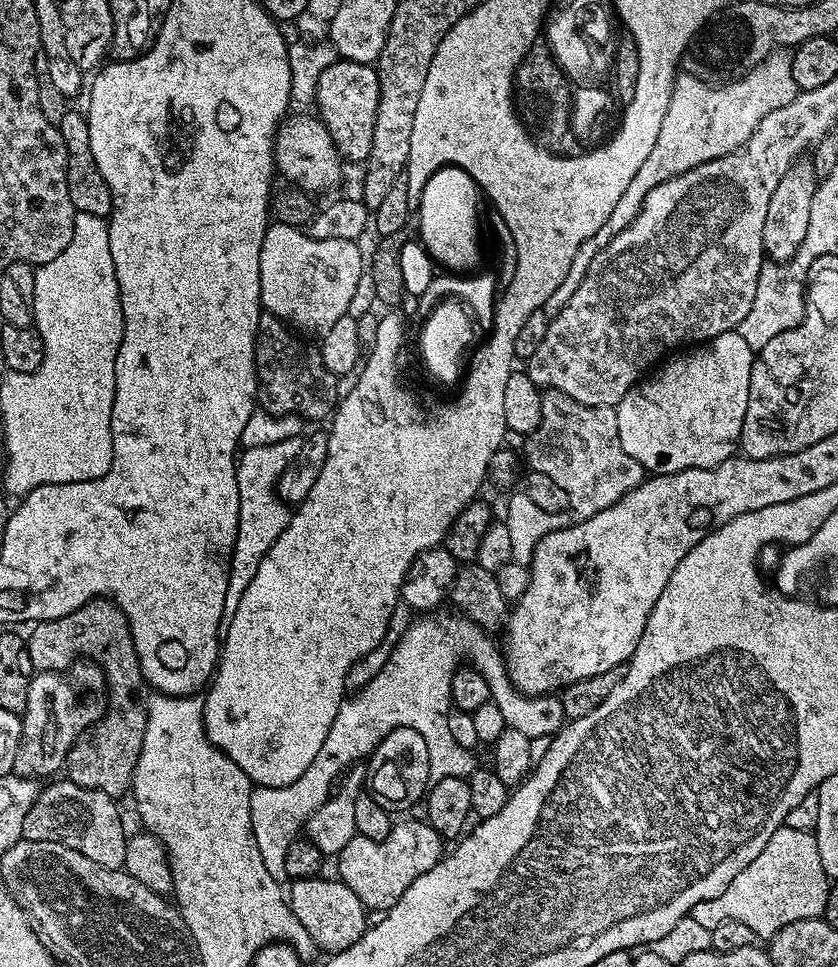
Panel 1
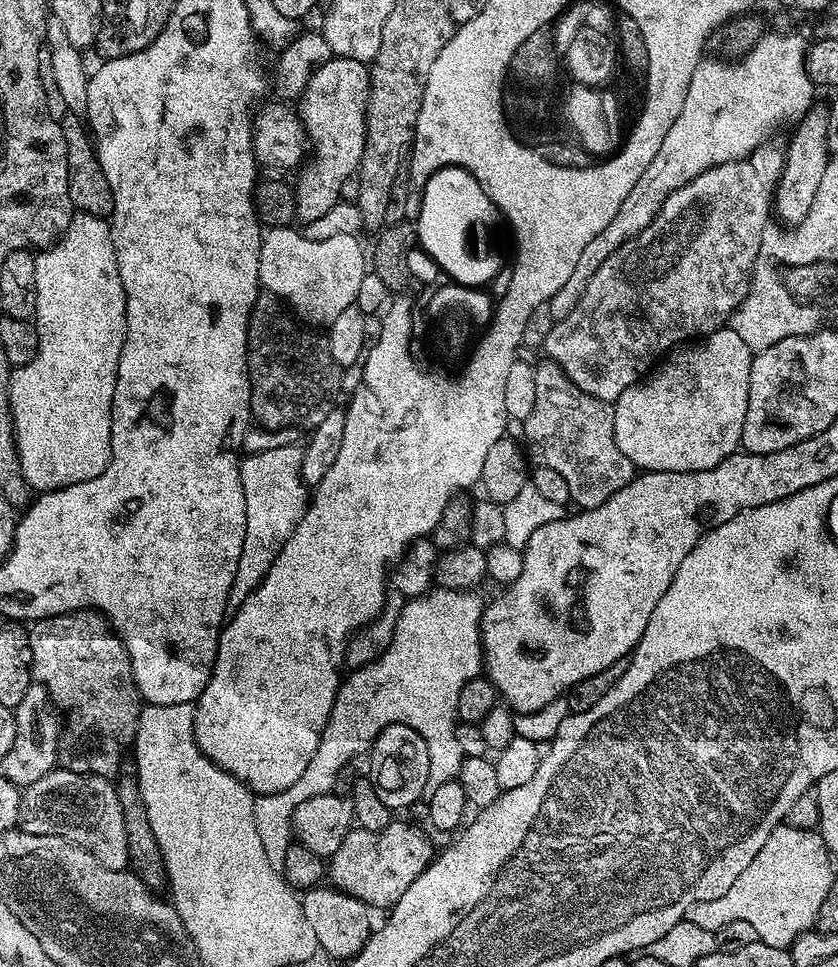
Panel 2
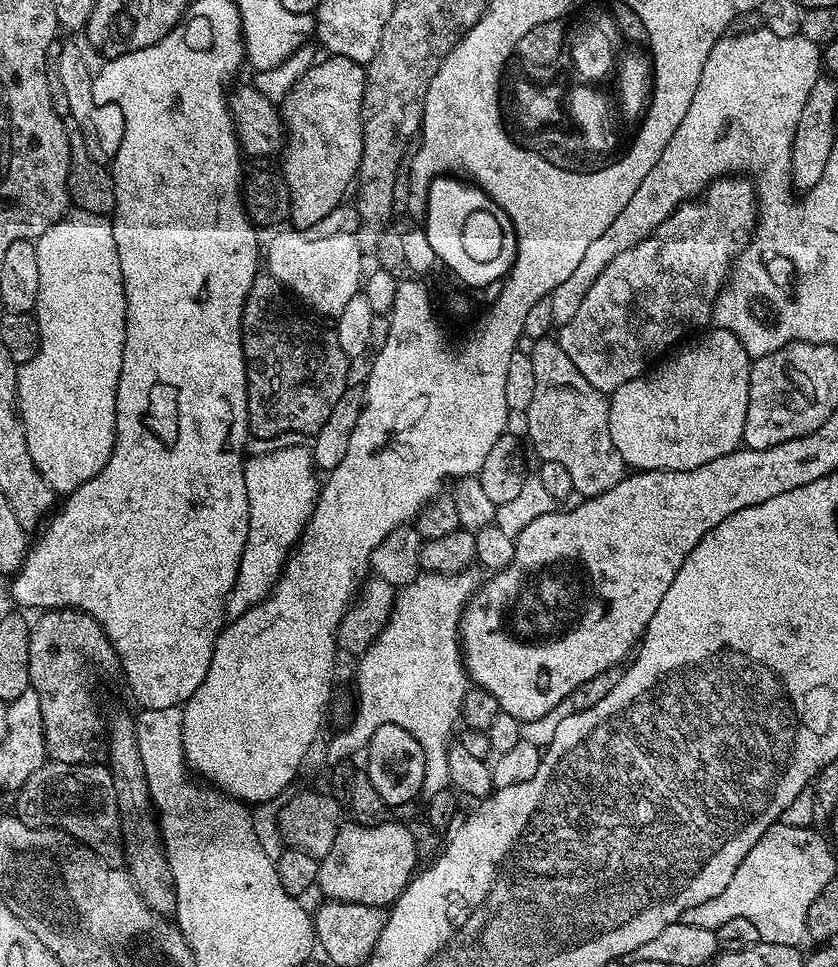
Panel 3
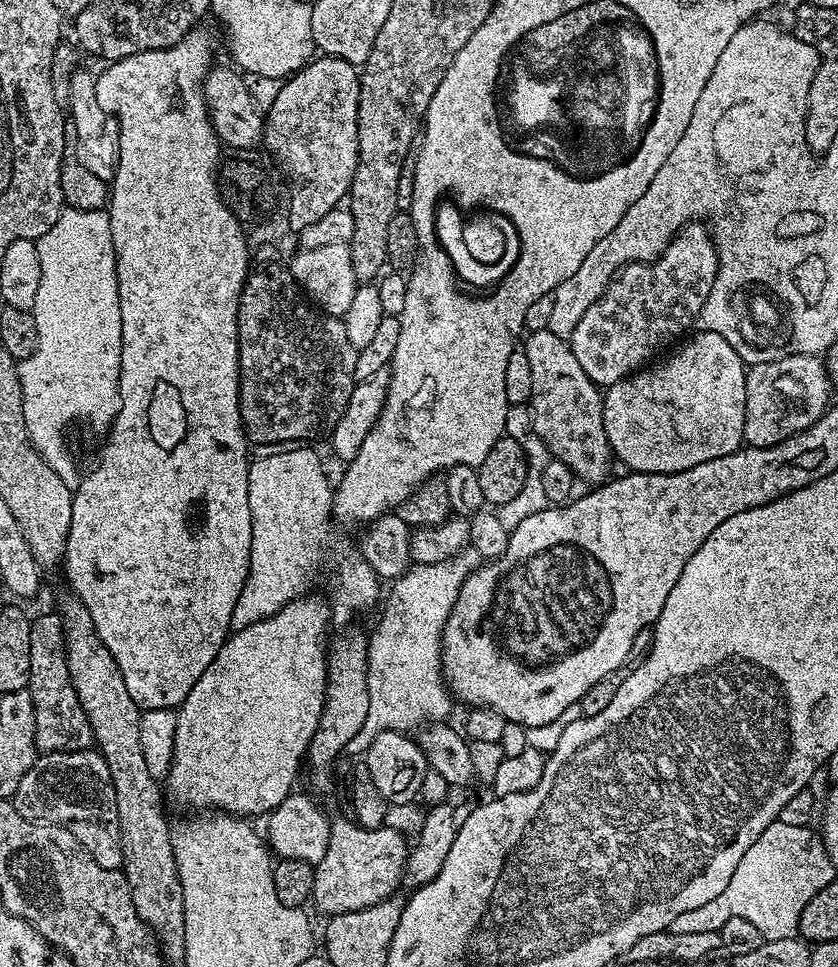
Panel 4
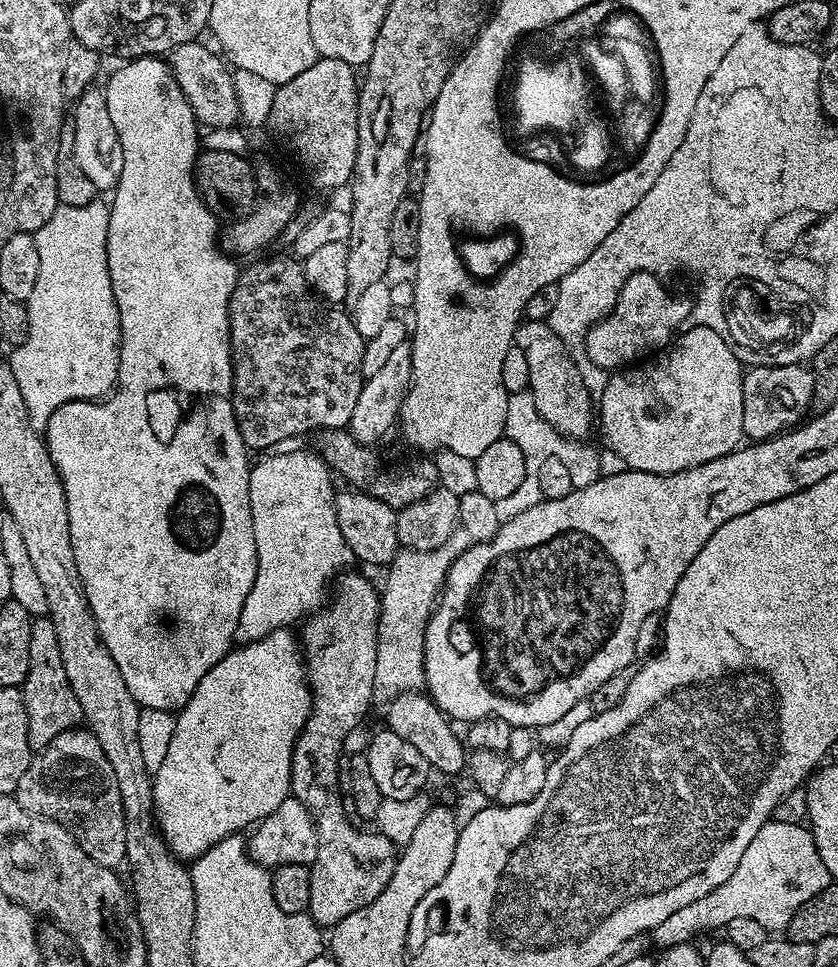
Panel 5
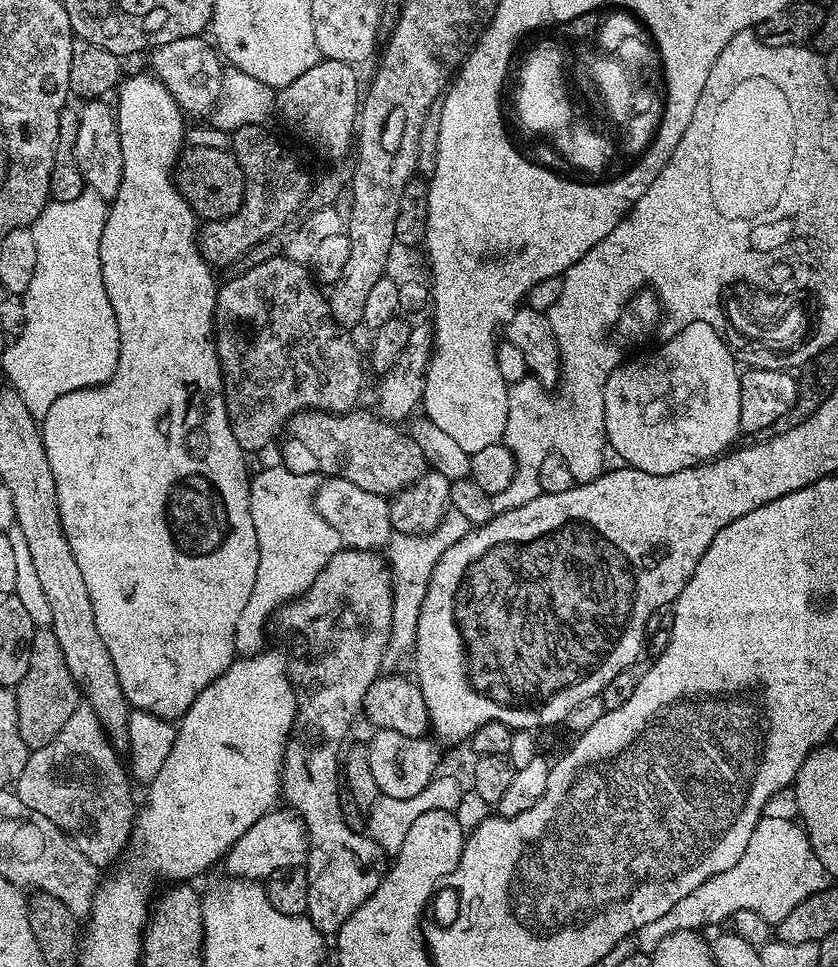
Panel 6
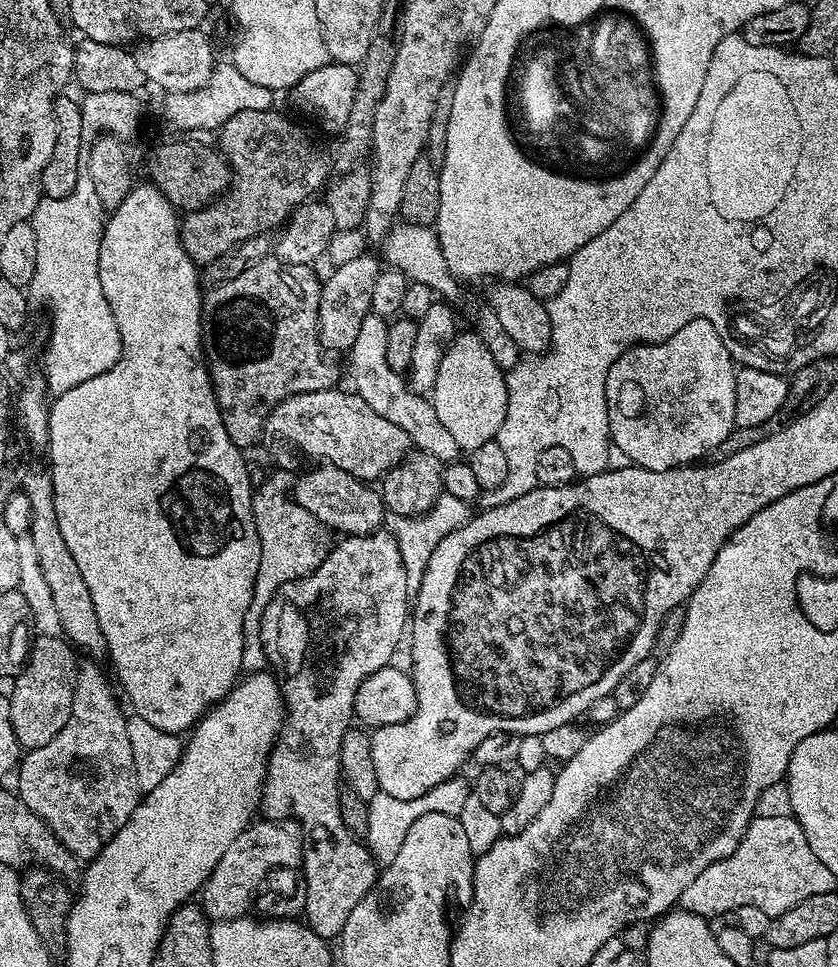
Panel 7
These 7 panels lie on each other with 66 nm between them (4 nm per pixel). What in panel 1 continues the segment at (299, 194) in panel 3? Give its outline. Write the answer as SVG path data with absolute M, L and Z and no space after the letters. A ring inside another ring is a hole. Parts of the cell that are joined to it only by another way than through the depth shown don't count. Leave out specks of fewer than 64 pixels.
M337 58L327 70L318 78L318 90L314 101L315 111L320 120L326 126L334 146L340 152L345 161L360 160L367 161L370 154L370 146L374 146L374 118L378 118L378 74L375 67L362 62Z

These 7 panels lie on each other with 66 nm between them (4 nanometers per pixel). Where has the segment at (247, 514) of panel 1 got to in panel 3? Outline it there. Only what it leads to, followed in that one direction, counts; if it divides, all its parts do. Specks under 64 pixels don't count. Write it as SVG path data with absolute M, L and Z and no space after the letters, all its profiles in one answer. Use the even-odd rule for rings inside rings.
M307 443L286 446L270 454L252 456L244 465L246 498L248 499L248 533L242 550L242 562L238 566L238 578L228 595L226 616L237 620L255 604L261 604L272 592L284 570L284 564L300 543L300 537L308 526L308 520L316 505L322 487L316 481L318 469L312 462L312 450Z

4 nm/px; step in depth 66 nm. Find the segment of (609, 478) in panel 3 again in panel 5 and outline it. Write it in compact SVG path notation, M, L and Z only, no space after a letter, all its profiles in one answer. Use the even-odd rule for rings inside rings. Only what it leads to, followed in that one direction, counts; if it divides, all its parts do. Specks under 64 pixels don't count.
M525 319L516 332L515 347L526 354L526 363L530 369L528 391L538 406L538 414L556 432L570 436L573 440L583 441L594 432L594 396L584 385L580 373L580 364L571 356L569 345L548 325L547 320Z

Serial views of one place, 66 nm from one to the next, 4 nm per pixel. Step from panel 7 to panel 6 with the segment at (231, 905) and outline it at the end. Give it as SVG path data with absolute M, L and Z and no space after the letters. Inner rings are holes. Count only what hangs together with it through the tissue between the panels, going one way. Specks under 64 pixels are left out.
M273 810L266 813L228 851L226 865L233 877L242 880L263 881L281 870L304 868L308 862L308 834L304 821L291 811Z

